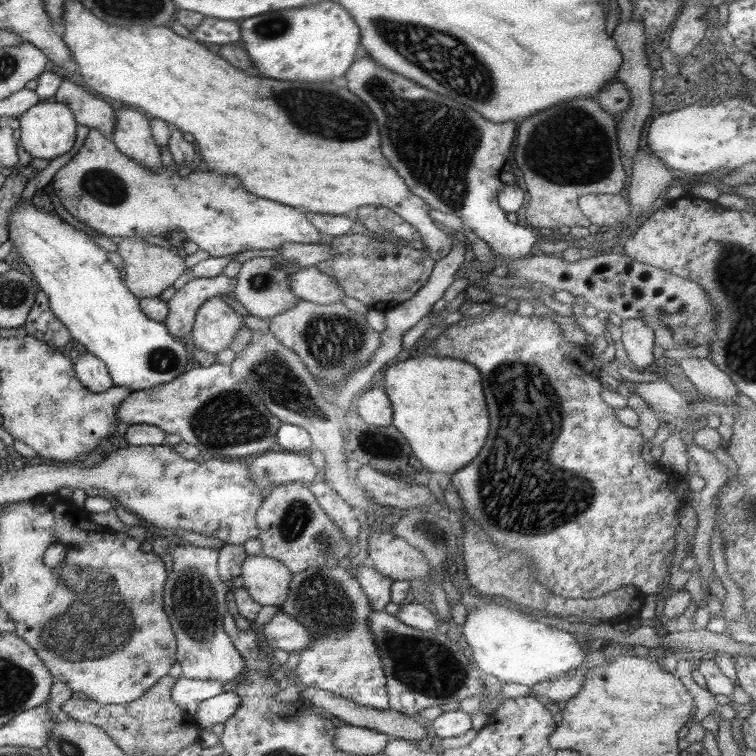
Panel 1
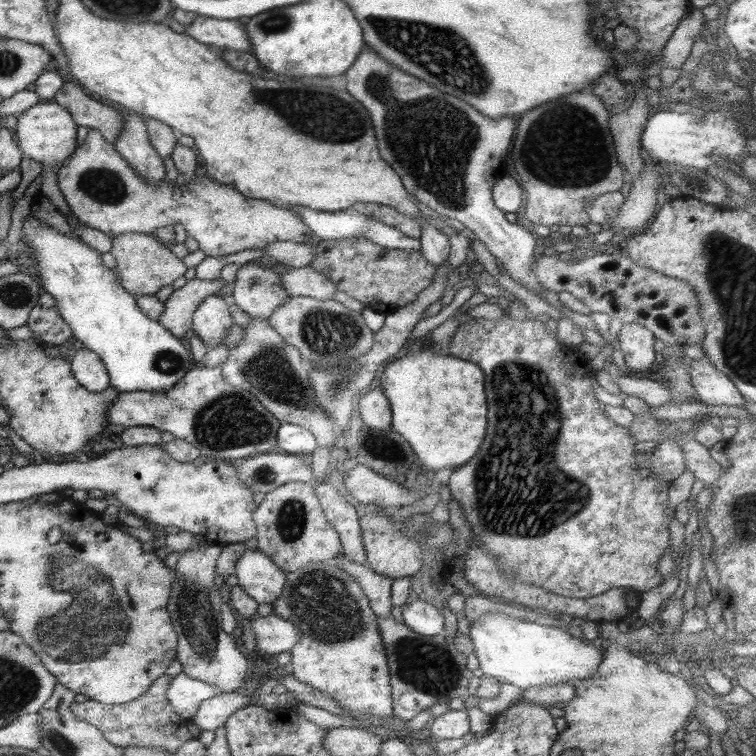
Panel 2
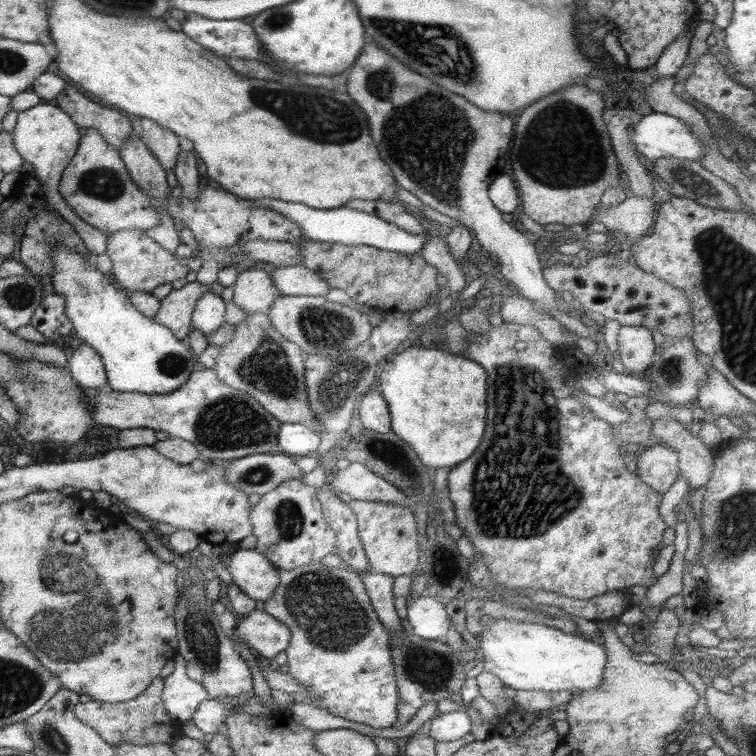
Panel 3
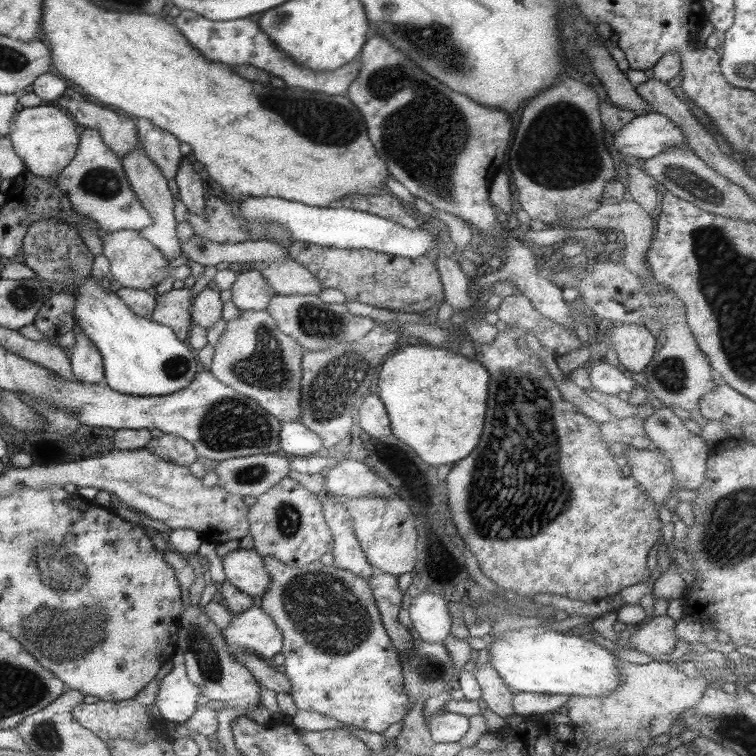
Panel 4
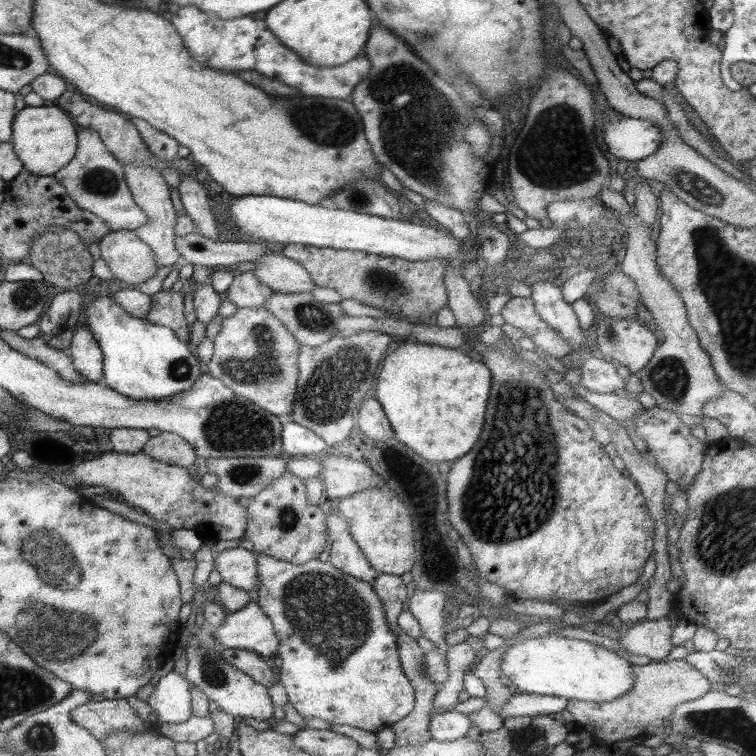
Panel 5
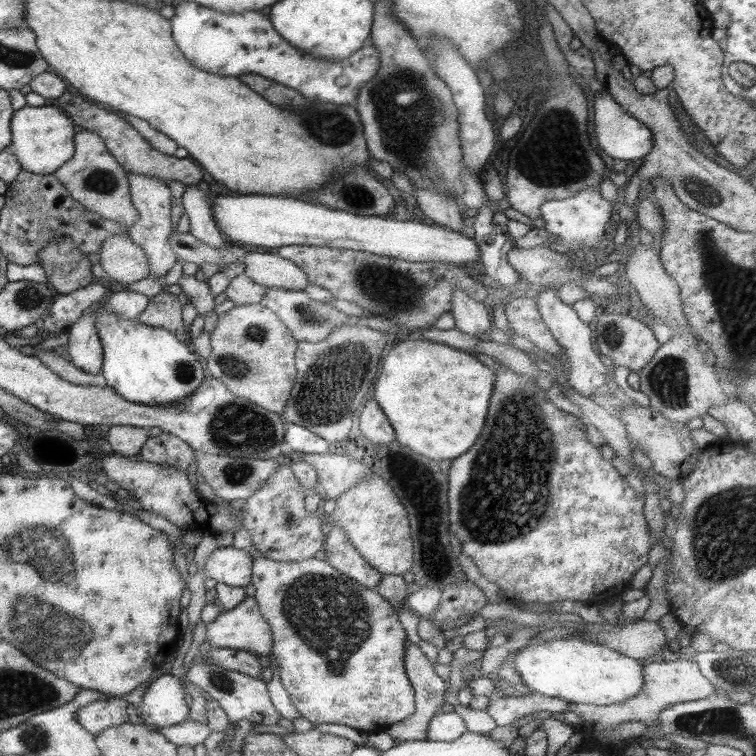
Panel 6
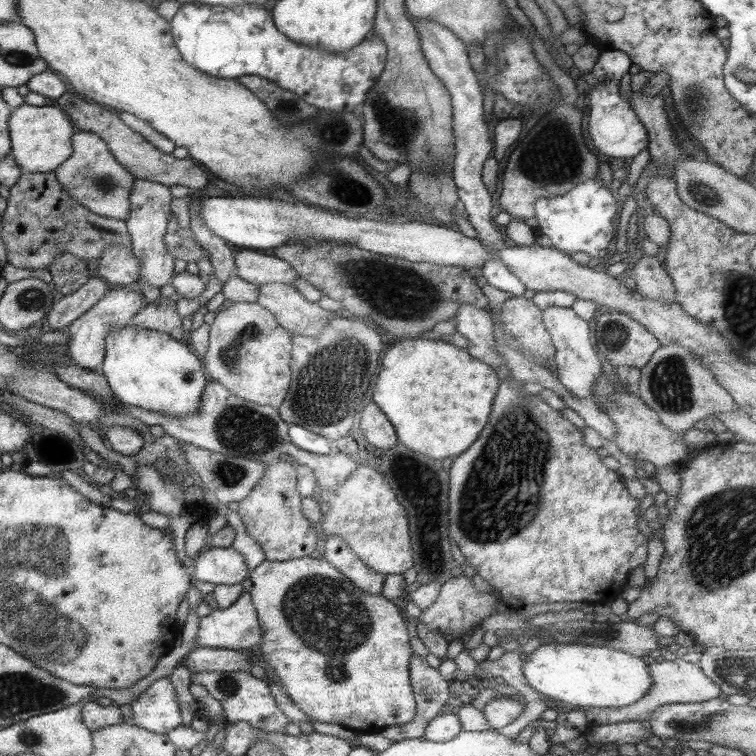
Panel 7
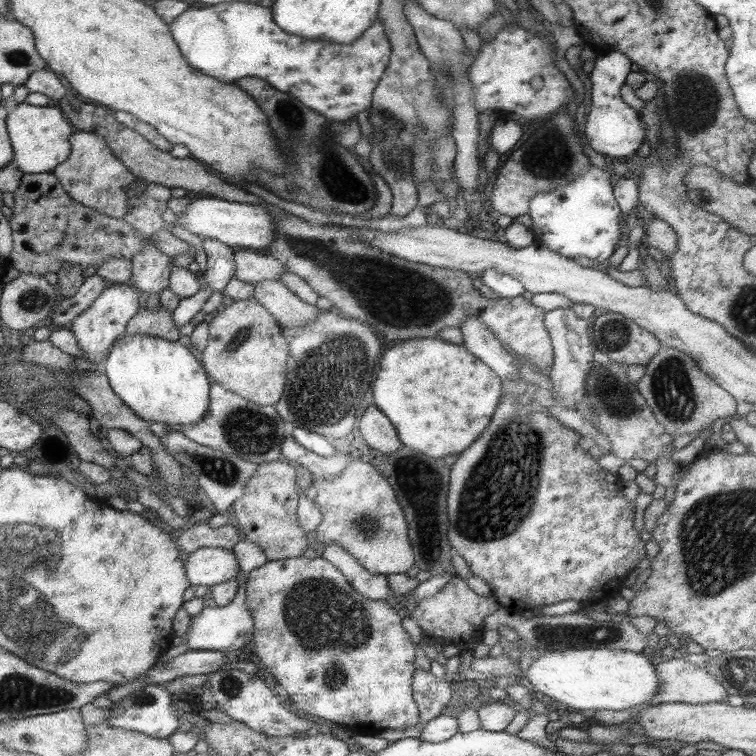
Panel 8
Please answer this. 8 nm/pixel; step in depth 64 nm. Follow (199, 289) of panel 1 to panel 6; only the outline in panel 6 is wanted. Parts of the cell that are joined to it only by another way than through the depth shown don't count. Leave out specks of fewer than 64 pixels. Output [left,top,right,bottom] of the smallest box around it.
[137,290,190,343]

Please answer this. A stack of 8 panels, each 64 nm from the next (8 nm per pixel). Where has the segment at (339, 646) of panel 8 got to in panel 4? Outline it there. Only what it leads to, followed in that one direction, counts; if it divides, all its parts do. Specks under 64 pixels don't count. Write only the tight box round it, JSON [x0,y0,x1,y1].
[261,558,410,734]

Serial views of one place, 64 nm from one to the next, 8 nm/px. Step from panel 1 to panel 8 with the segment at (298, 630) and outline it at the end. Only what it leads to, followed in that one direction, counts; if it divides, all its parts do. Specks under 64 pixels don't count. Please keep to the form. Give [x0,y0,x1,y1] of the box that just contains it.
[188,571,254,652]

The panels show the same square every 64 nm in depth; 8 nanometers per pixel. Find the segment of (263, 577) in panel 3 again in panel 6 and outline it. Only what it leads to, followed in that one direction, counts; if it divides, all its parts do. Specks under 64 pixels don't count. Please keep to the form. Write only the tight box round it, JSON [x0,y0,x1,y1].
[205,546,253,588]

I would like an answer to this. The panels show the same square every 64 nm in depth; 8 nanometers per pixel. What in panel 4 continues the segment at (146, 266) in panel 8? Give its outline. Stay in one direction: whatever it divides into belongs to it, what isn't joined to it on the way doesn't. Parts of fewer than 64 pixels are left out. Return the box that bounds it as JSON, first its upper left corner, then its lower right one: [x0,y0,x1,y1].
[122,147,181,262]

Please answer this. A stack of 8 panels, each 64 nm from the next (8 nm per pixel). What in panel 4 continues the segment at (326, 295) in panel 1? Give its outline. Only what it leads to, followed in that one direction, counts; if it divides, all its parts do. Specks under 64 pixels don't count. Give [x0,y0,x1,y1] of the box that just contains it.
[261,259,325,296]

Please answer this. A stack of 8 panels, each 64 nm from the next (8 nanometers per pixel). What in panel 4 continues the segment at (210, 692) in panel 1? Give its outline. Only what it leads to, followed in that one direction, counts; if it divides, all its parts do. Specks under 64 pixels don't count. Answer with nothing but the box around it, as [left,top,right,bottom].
[154,648,202,726]

